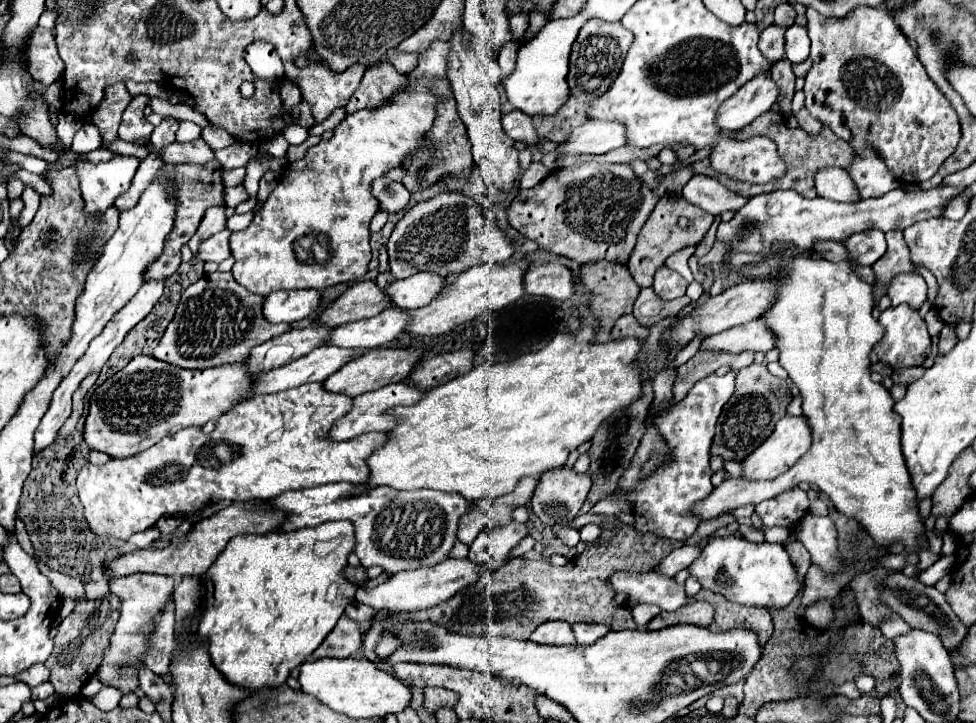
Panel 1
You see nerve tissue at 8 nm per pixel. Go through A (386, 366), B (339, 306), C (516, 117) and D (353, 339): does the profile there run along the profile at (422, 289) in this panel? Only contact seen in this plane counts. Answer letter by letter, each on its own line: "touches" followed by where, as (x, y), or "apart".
A: apart
B: touches (387, 297)
C: apart
D: touches (398, 307)

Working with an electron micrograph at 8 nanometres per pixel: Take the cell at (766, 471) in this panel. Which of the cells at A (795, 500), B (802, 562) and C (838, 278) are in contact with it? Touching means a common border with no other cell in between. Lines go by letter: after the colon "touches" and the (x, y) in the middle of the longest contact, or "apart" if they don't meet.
A: apart
B: apart
C: touches (794, 464)

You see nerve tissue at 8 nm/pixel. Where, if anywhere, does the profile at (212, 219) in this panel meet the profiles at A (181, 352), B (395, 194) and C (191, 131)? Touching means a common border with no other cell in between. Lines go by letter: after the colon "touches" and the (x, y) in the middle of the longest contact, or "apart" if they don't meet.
A: apart
B: apart
C: apart

